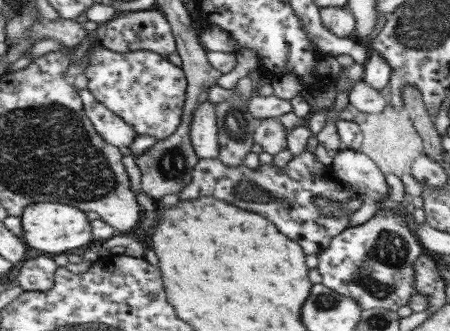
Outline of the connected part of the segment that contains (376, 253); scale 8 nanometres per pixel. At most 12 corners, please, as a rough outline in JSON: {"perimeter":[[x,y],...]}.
{"perimeter":[[383,174],[385,203],[317,256],[321,284],[362,310],[397,312],[416,293],[408,199]]}

